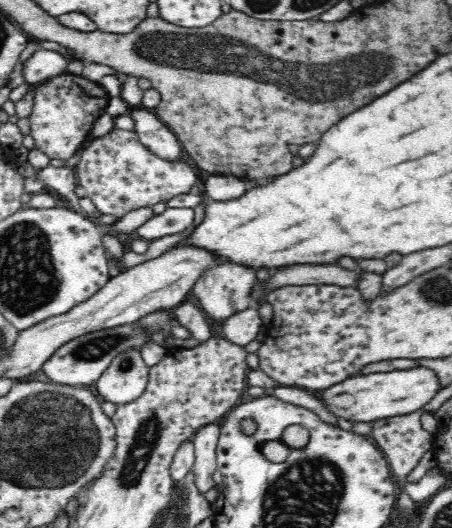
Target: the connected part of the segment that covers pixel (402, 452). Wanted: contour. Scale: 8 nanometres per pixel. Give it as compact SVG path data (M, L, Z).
M422 408L403 416L392 416L391 418L379 419L372 422L372 434L375 444L383 452L387 459L389 468L395 476L401 480L406 480L407 474L419 464L421 456L433 448L433 435L423 429L421 425Z

